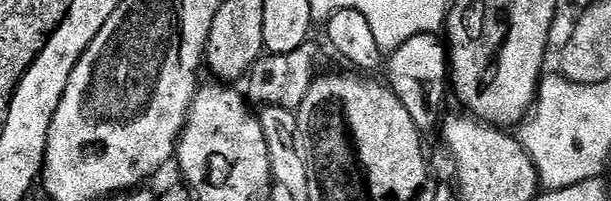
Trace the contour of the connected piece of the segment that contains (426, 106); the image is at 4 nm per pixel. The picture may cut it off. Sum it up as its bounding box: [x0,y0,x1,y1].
[386,34,450,132]

